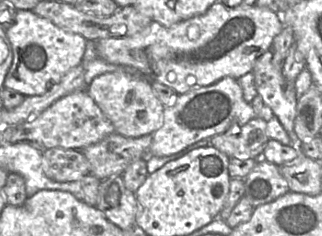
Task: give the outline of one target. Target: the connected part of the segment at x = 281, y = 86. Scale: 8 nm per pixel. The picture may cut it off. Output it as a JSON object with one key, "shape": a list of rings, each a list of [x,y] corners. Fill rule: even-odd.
{"shape":[[[268,50],[261,54],[252,70],[254,85],[273,115],[281,123],[292,139],[291,145],[298,145],[294,133],[297,96],[294,83],[287,82],[282,74],[282,64],[275,61],[273,52]]]}

